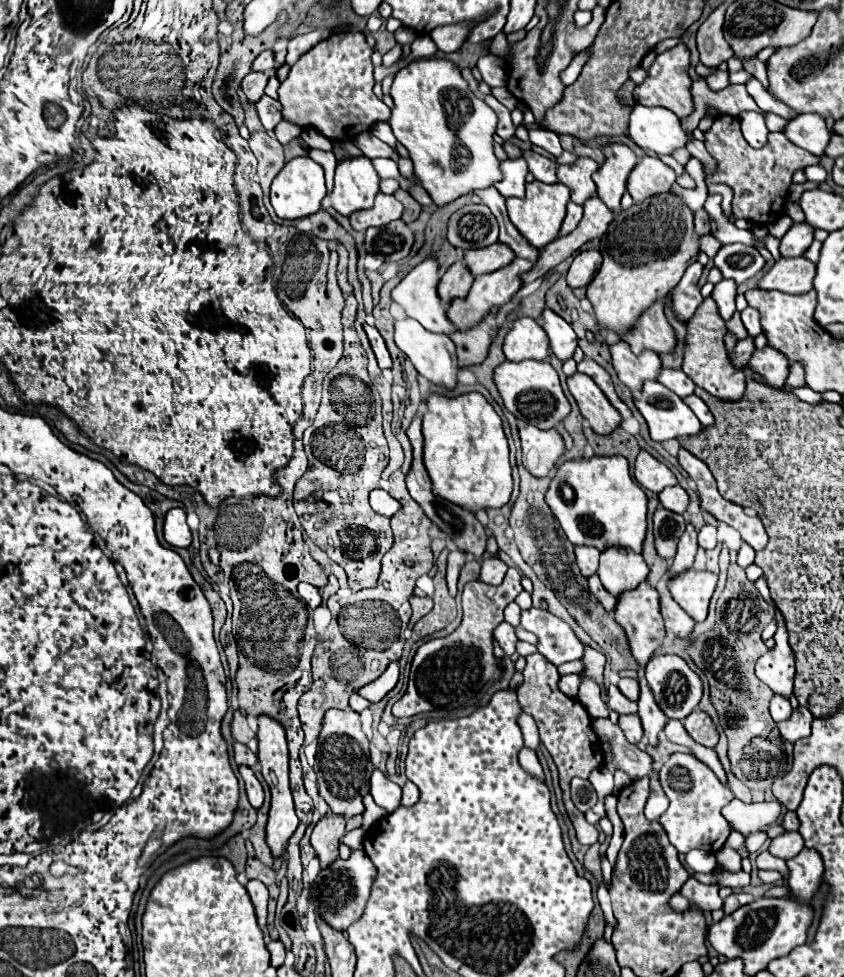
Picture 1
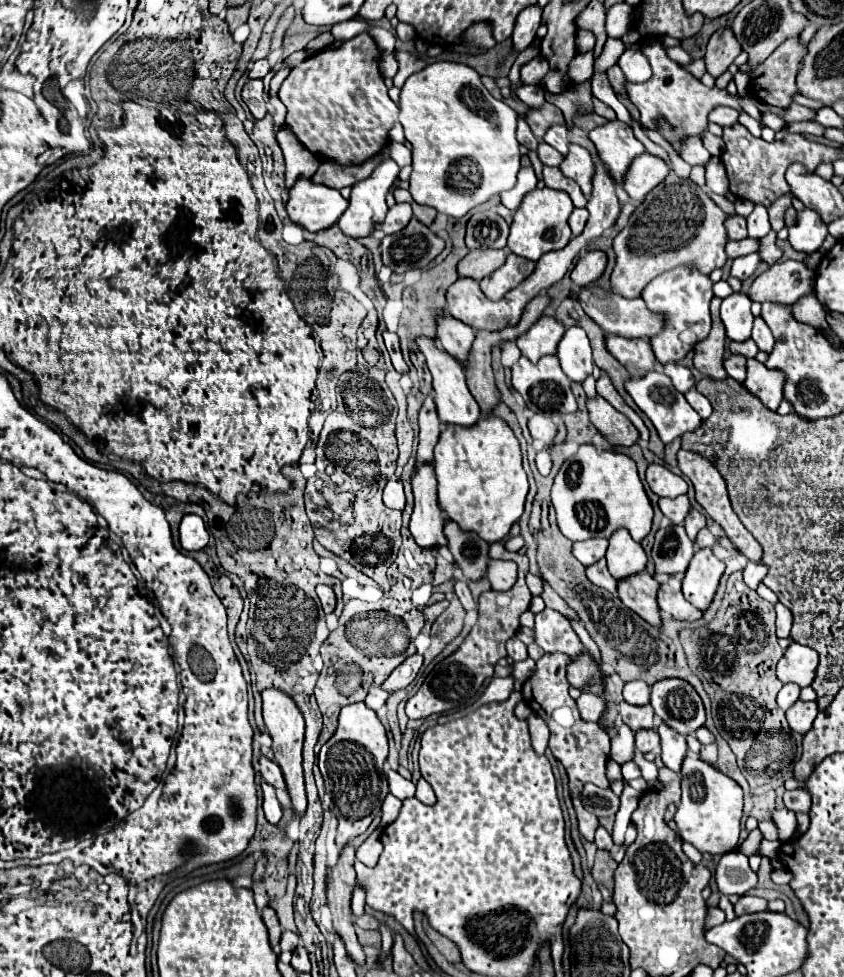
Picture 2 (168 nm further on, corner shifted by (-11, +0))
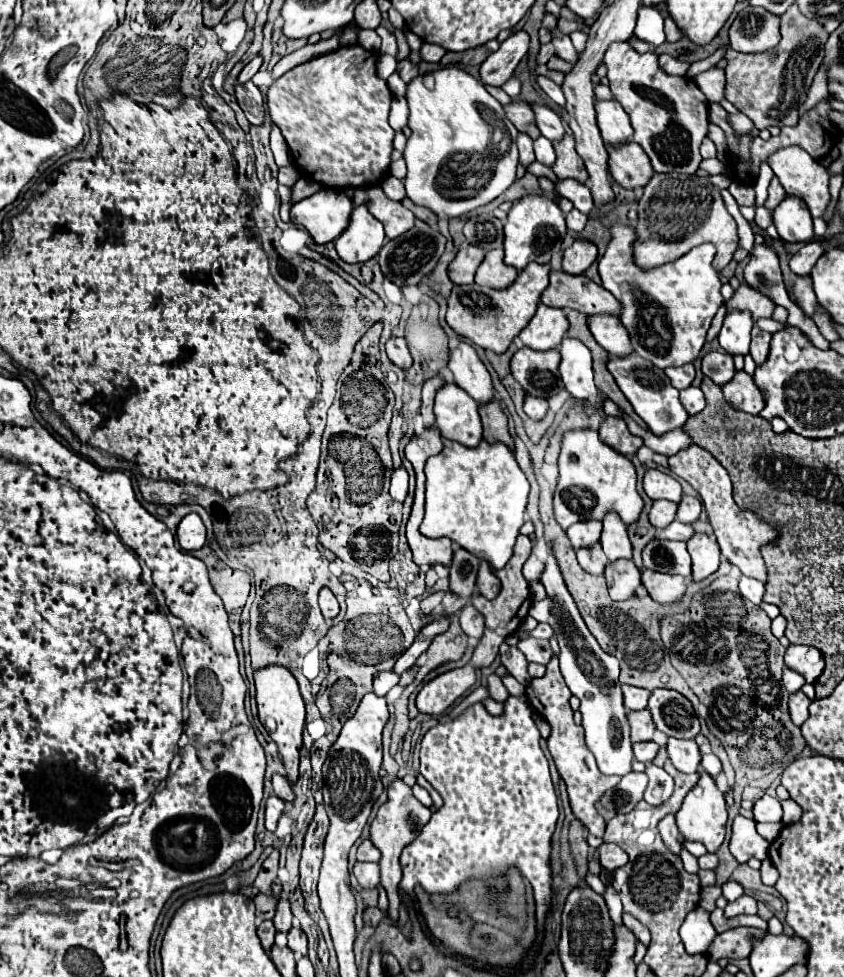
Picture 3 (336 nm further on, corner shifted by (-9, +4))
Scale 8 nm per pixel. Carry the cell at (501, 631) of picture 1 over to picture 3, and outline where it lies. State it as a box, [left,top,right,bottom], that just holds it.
[500,644,530,684]

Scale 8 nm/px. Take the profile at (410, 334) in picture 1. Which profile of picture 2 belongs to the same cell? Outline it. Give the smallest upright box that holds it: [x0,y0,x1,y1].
[416,338,480,426]

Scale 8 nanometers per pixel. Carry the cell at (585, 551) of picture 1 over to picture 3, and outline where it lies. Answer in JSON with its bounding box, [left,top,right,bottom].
[566,520,602,550]

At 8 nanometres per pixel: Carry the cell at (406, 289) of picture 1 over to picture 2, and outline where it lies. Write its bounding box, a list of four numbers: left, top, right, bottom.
[438,316,474,366]

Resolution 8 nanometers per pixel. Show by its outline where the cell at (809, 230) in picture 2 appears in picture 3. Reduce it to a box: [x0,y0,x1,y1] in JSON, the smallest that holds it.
[774,196,814,242]

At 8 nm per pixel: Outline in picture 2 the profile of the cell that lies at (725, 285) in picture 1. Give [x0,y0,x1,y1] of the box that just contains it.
[720,292,754,342]

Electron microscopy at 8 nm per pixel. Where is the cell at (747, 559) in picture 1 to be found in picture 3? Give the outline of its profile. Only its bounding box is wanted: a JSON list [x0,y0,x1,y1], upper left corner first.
[740,576,764,604]

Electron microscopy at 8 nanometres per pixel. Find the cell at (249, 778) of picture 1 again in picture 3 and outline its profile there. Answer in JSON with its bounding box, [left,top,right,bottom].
[266,794,284,832]

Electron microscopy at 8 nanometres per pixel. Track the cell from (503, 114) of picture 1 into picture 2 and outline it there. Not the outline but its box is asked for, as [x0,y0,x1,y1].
[518,118,538,150]

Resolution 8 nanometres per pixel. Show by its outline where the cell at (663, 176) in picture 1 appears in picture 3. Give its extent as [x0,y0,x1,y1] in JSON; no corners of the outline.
[606,142,654,190]

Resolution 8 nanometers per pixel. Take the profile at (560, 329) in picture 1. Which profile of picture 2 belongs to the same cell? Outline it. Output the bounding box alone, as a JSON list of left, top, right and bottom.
[558,328,594,384]

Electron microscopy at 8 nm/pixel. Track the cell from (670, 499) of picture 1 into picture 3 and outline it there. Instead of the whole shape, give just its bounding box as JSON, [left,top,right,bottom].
[650,500,678,528]

